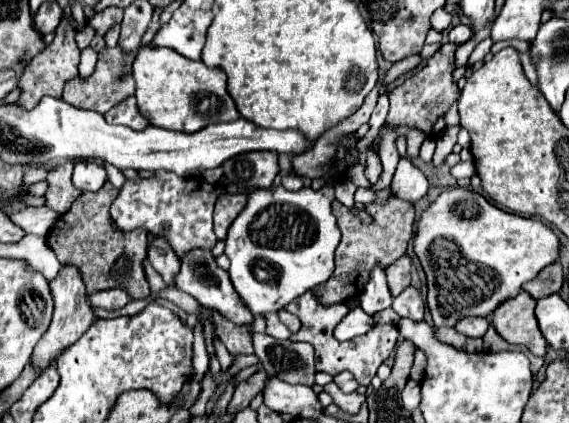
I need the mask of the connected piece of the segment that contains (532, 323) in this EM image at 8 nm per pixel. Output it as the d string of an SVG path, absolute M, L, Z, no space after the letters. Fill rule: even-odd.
M520 291L518 297L502 303L492 313L492 325L496 327L498 335L510 345L524 345L534 355L544 357L548 353L548 347L534 317L534 303L536 301L526 291Z

